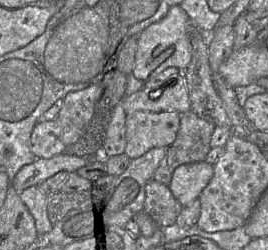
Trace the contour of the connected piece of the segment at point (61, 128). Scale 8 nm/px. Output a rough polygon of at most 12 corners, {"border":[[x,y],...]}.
{"border":[[100,83],[69,92],[30,137],[38,157],[66,151],[84,132]]}

